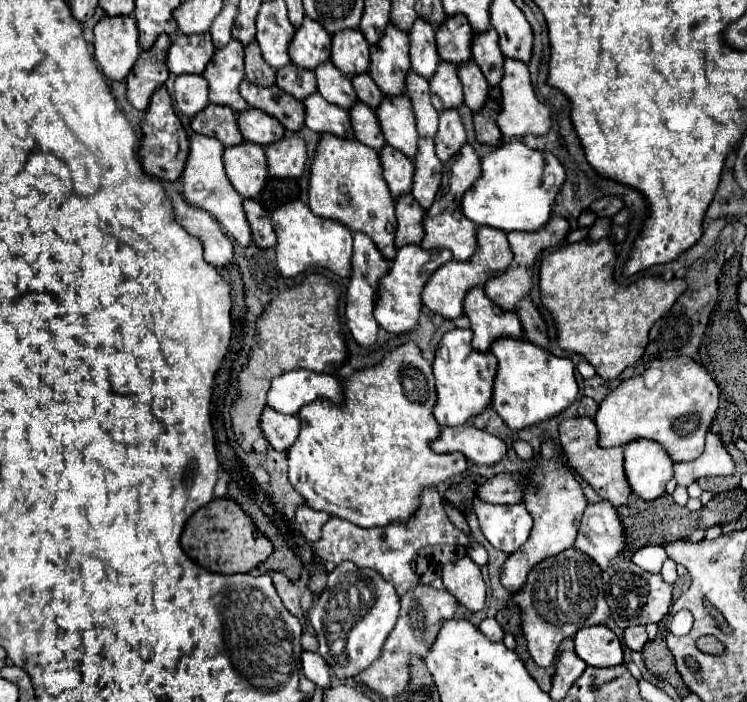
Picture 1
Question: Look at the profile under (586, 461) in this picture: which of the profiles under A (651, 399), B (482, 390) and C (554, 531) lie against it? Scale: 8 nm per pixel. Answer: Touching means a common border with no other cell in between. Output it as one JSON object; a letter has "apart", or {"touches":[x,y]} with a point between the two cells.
{"A":{"touches":[597,438]},"B":"apart","C":{"touches":[562,454]}}

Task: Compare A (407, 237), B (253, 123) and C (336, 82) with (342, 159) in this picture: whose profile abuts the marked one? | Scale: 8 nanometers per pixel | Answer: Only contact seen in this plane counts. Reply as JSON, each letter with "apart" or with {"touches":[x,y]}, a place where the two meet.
{"A":{"touches":[396,223]},"B":"apart","C":"apart"}

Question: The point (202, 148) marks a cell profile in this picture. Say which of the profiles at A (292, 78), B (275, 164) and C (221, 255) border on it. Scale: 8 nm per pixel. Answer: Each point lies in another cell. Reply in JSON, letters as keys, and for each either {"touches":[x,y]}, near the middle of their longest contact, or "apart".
{"A":"apart","B":"apart","C":{"touches":[209,213]}}

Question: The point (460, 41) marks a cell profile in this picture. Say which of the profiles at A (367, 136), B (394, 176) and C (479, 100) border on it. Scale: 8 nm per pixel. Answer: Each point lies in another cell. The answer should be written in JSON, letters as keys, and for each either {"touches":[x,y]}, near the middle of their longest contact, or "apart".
{"A":"apart","B":"apart","C":{"touches":[463,62]}}

